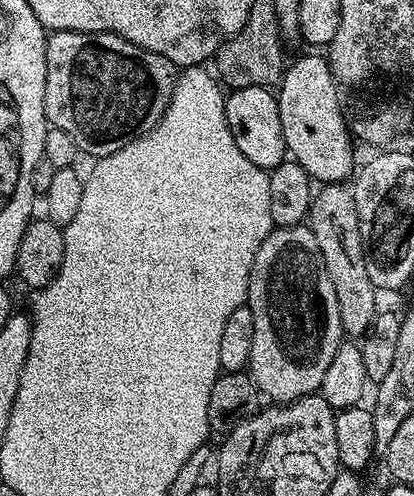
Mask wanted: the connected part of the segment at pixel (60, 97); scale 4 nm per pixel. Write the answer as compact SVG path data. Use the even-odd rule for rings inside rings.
M55 30L46 37L45 47L47 48L47 84L45 85L45 119L50 126L63 128L63 132L68 132L71 140L75 140L78 151L82 155L88 156L92 150L109 150L119 152L131 140L151 132L158 124L159 120L165 115L165 109L171 104L171 96L175 92L177 83L178 67L174 66L167 56L159 56L159 52L147 52L127 40L123 40L114 34L84 34L83 32L71 32L70 30Z

